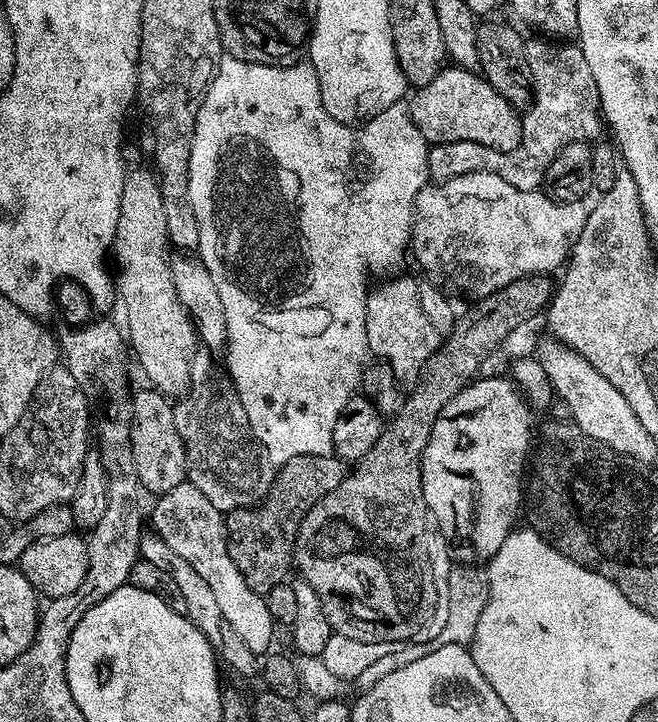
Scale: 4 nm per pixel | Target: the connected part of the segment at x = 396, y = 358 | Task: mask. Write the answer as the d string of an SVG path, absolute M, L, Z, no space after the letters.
M399 276L385 279L369 291L364 317L369 353L377 361L387 364L393 374L404 382L407 376L419 377L430 354L439 348L441 337L436 335L434 326L430 326L426 314L422 314L422 302L418 298L420 284L408 276Z

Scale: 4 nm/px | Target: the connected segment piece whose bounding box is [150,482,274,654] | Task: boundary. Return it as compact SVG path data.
M187 482L174 486L174 490L163 493L157 500L160 501L150 508L151 531L160 536L162 542L178 554L178 558L186 558L186 562L190 562L190 566L202 576L218 601L226 622L234 626L234 634L238 634L252 652L267 653L273 647L274 621L270 618L270 610L266 610L264 597L246 586L238 566L234 566L234 558L230 558L224 516L213 506L210 498L202 494L202 490Z

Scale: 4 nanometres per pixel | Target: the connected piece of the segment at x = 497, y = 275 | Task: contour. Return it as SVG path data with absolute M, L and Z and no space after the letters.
M489 172L429 182L416 199L410 252L416 255L421 270L428 275L425 276L427 283L448 294L461 292L472 296L468 298L489 296L523 276L555 273L555 268L559 269L567 261L588 217L589 205L580 200L583 199L553 198L540 190L527 192Z

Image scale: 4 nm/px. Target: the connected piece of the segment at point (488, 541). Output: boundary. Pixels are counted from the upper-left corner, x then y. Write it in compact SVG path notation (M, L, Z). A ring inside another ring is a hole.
M488 376L477 378L472 381L458 394L454 394L454 398L450 398L450 402L446 402L446 406L437 416L434 426L432 427L432 436L426 442L426 450L420 459L420 469L422 470L422 494L424 501L428 507L429 513L432 513L437 519L437 528L442 535L445 536L445 541L448 543L448 550L451 552L453 561L459 562L464 566L480 566L485 562L494 558L494 554L498 554L499 548L502 547L502 542L506 542L506 538L517 527L516 515L521 515L522 501L526 496L526 465L530 460L530 449L534 444L534 424L532 428L532 416L530 405L524 399L523 392L516 387L511 379L503 380L500 376Z

